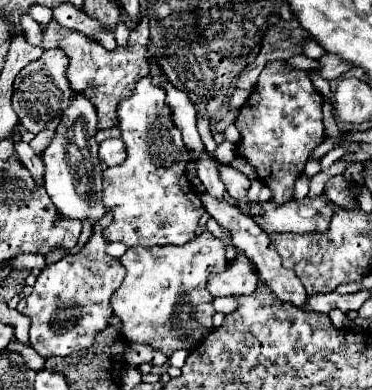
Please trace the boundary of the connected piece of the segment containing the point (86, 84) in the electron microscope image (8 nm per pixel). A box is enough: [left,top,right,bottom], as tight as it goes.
[60,17,148,131]

